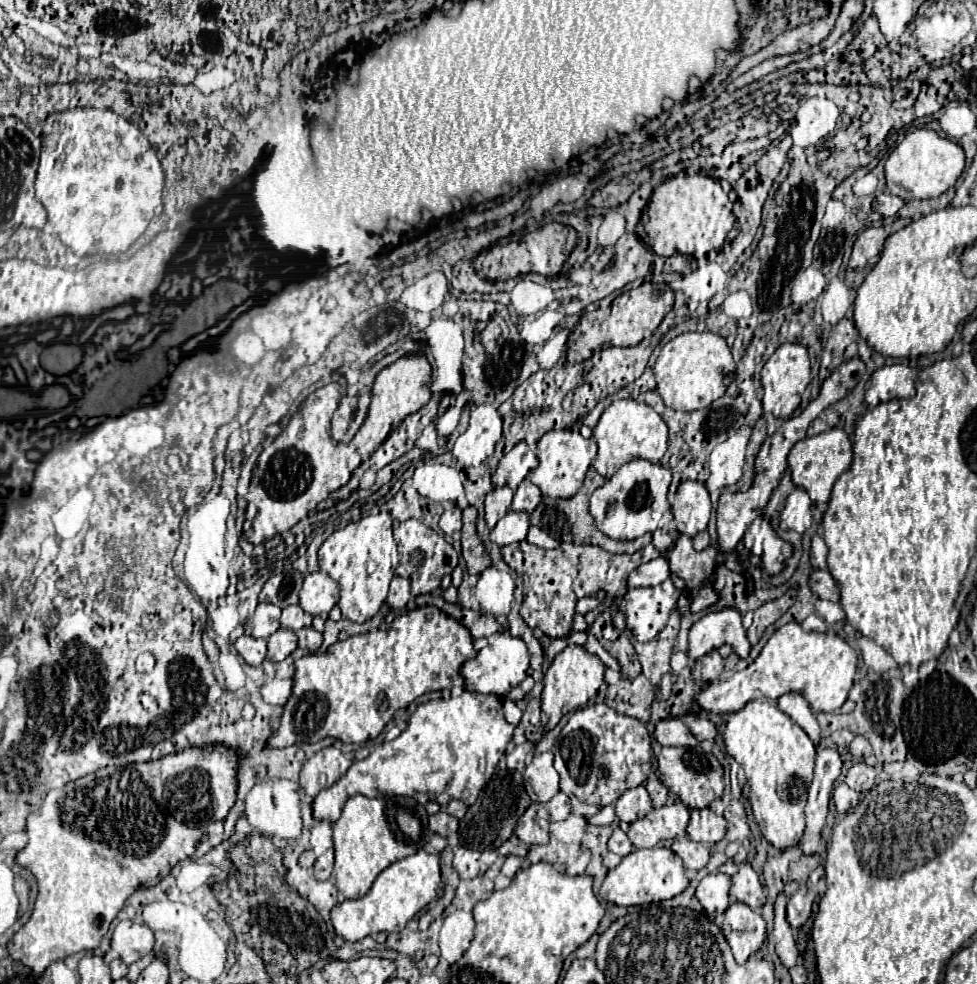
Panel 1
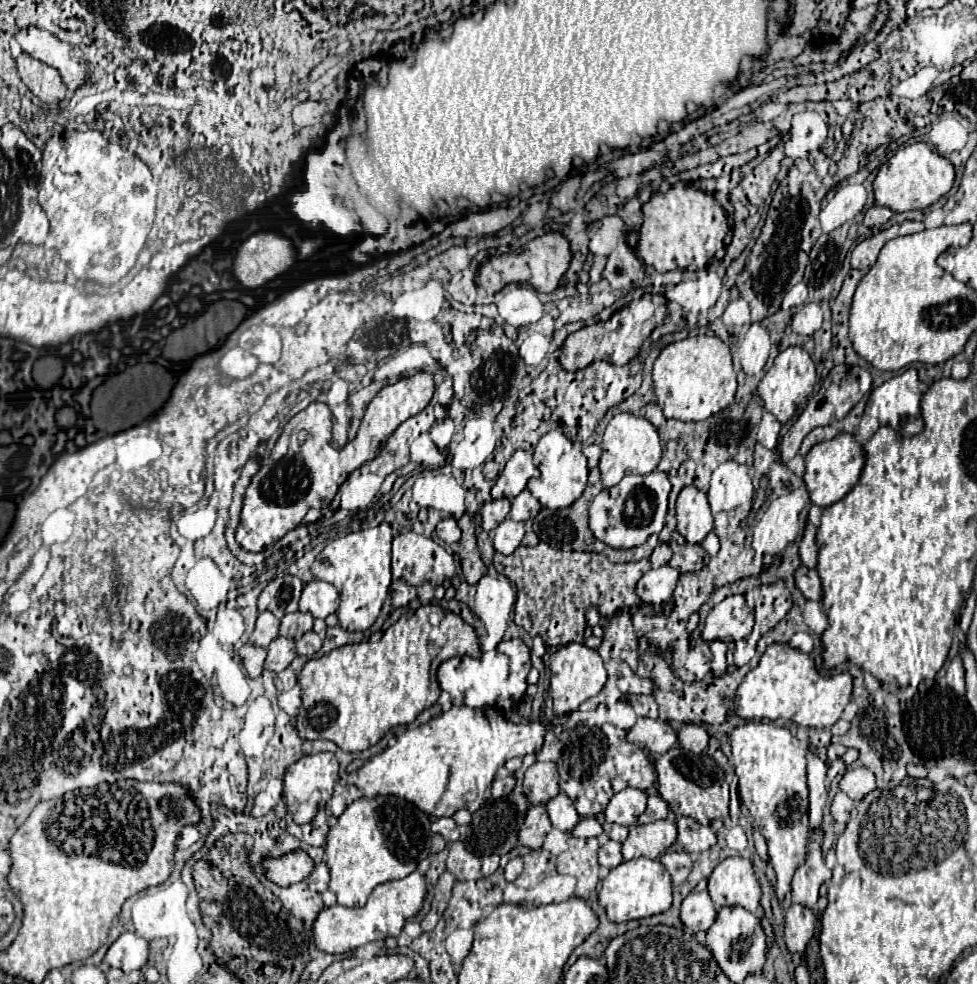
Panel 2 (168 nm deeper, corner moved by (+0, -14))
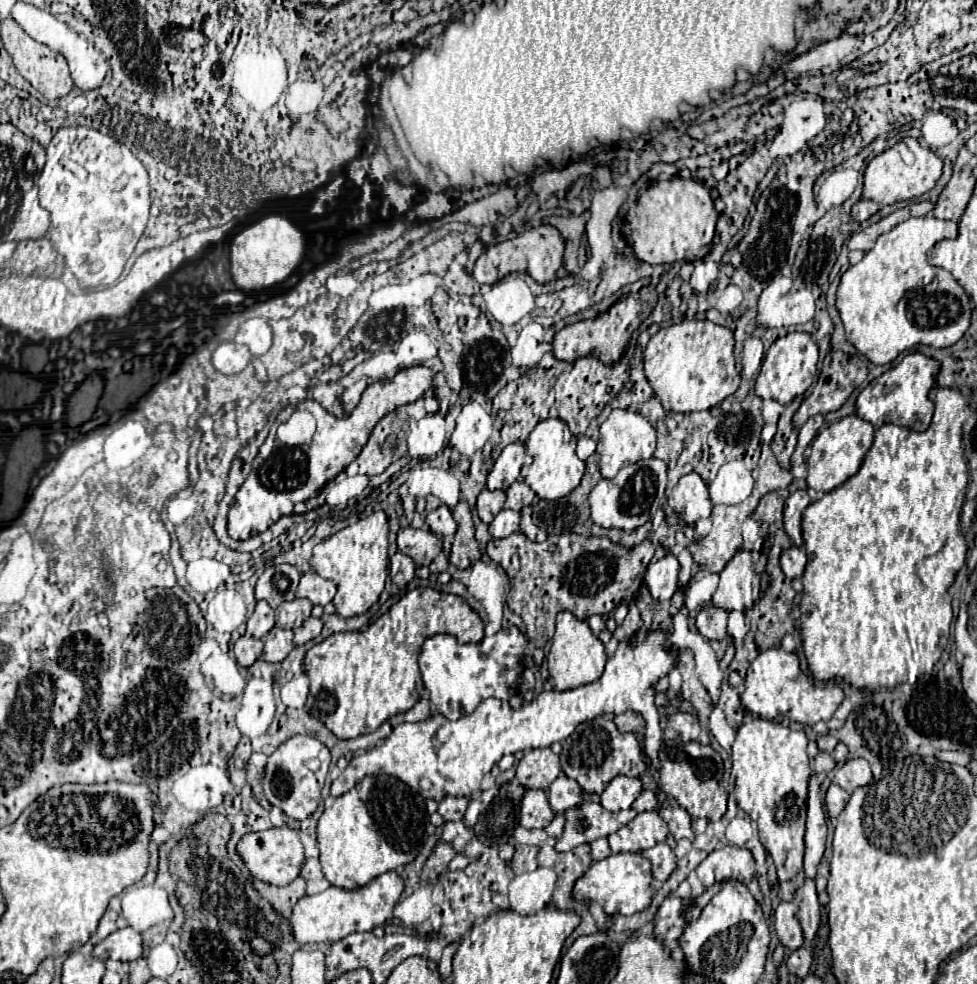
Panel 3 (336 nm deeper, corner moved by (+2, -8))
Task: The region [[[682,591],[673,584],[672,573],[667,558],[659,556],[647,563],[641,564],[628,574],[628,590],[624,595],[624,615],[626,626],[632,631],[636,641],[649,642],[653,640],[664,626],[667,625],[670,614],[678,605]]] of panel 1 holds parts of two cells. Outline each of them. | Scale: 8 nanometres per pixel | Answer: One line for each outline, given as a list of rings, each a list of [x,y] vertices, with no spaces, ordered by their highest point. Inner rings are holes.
[[[659,556],[647,563],[641,564],[636,569],[633,569],[628,574],[628,587],[633,589],[646,589],[654,586],[659,586],[666,582],[672,573],[667,558]]]
[[[672,576],[659,586],[646,589],[628,587],[624,595],[624,615],[626,626],[632,631],[636,641],[653,640],[667,625],[681,596],[682,591],[674,586]]]

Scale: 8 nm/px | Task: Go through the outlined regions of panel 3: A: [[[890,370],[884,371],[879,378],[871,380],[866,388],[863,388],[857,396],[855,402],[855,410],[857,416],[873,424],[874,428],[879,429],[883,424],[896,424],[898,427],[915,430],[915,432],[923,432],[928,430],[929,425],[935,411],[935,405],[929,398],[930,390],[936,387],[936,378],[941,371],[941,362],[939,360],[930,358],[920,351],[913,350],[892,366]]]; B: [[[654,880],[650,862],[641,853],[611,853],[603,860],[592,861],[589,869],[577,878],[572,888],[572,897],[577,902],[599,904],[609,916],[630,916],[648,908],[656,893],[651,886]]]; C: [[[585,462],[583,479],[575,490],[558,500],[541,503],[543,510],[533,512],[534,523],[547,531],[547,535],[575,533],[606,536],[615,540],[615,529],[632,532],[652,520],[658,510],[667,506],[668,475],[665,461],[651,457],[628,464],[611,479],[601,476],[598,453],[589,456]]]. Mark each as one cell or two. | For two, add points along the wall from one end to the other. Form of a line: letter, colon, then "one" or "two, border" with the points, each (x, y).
A: one
B: one
C: two, border (602, 477), (590, 489), (588, 494), (589, 514), (600, 526), (614, 529)

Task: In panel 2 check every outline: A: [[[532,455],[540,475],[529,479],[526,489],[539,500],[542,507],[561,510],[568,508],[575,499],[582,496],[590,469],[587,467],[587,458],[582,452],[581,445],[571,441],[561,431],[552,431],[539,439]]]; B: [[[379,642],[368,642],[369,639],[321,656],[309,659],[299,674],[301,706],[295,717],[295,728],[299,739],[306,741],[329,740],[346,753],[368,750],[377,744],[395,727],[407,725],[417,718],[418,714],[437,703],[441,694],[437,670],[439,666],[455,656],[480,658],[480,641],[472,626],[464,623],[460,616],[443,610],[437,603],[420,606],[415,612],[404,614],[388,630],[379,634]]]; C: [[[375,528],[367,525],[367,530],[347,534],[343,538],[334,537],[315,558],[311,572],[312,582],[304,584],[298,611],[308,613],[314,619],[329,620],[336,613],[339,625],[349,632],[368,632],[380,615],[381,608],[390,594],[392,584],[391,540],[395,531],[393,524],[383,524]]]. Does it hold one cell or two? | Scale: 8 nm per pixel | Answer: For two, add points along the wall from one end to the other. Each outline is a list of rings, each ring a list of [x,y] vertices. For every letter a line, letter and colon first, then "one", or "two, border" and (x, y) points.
A: one
B: one
C: two, border (314, 579), (328, 581), (338, 592), (339, 604), (336, 613)

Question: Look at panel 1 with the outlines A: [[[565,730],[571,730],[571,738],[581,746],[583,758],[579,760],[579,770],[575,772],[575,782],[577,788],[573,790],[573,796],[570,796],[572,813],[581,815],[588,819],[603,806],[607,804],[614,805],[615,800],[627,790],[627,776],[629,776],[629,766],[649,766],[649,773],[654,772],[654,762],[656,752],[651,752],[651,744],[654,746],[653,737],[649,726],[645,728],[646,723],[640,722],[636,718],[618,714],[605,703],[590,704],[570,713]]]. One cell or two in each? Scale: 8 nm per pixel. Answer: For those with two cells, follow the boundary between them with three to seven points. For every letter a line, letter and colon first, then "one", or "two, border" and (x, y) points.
A: one

